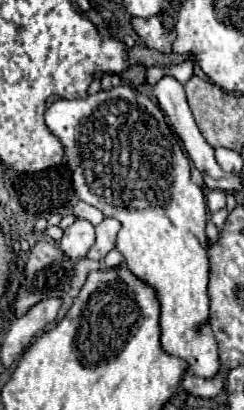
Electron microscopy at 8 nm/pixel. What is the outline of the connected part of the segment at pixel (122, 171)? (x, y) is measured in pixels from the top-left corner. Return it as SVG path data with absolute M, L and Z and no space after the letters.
M118 85L118 87L112 87L112 89L100 89L98 93L94 95L88 95L84 99L78 99L78 101L68 101L68 99L56 99L44 113L44 119L46 119L46 127L48 131L62 143L64 147L64 155L66 155L66 161L68 161L68 169L72 171L72 185L74 185L74 193L80 201L88 203L88 205L94 205L96 209L100 209L104 215L108 217L114 217L122 223L122 233L118 233L118 241L116 241L116 247L118 251L124 255L126 259L126 265L128 269L140 277L144 283L148 283L150 287L156 289L156 295L158 295L158 301L160 301L160 327L162 327L162 349L170 355L176 355L184 361L188 361L190 365L190 373L198 375L198 377L212 377L220 371L220 361L218 361L218 347L216 347L216 339L212 337L212 331L210 331L210 325L208 325L208 307L210 307L210 297L208 297L208 271L210 271L210 263L208 263L208 241L206 241L206 235L204 235L204 227L206 227L206 201L204 201L204 193L198 185L194 185L190 181L190 163L188 163L188 157L184 155L180 143L178 143L178 137L174 135L174 131L168 127L166 123L166 117L162 113L162 109L144 93L138 93L126 85Z

